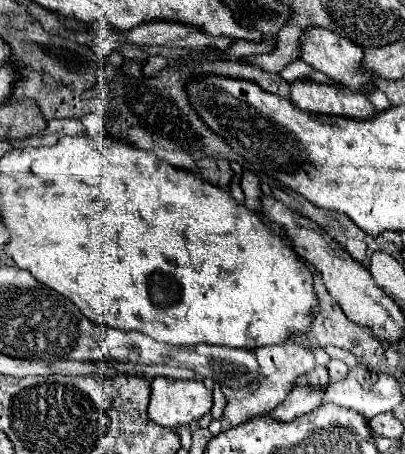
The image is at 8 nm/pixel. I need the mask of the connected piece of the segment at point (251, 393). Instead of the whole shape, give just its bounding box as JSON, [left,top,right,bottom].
[222,344,314,426]

